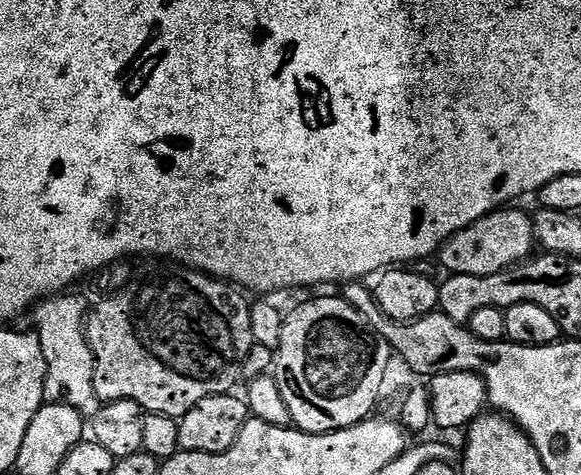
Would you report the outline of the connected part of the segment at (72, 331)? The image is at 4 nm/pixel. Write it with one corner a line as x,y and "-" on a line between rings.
62,293
49,301
37,304
38,327
36,333
40,337
40,345
46,362
46,384
44,393
46,403
63,403
72,405
84,417
92,417
103,405
96,397
96,381
94,380
94,354
86,340
86,316
88,303
82,295

